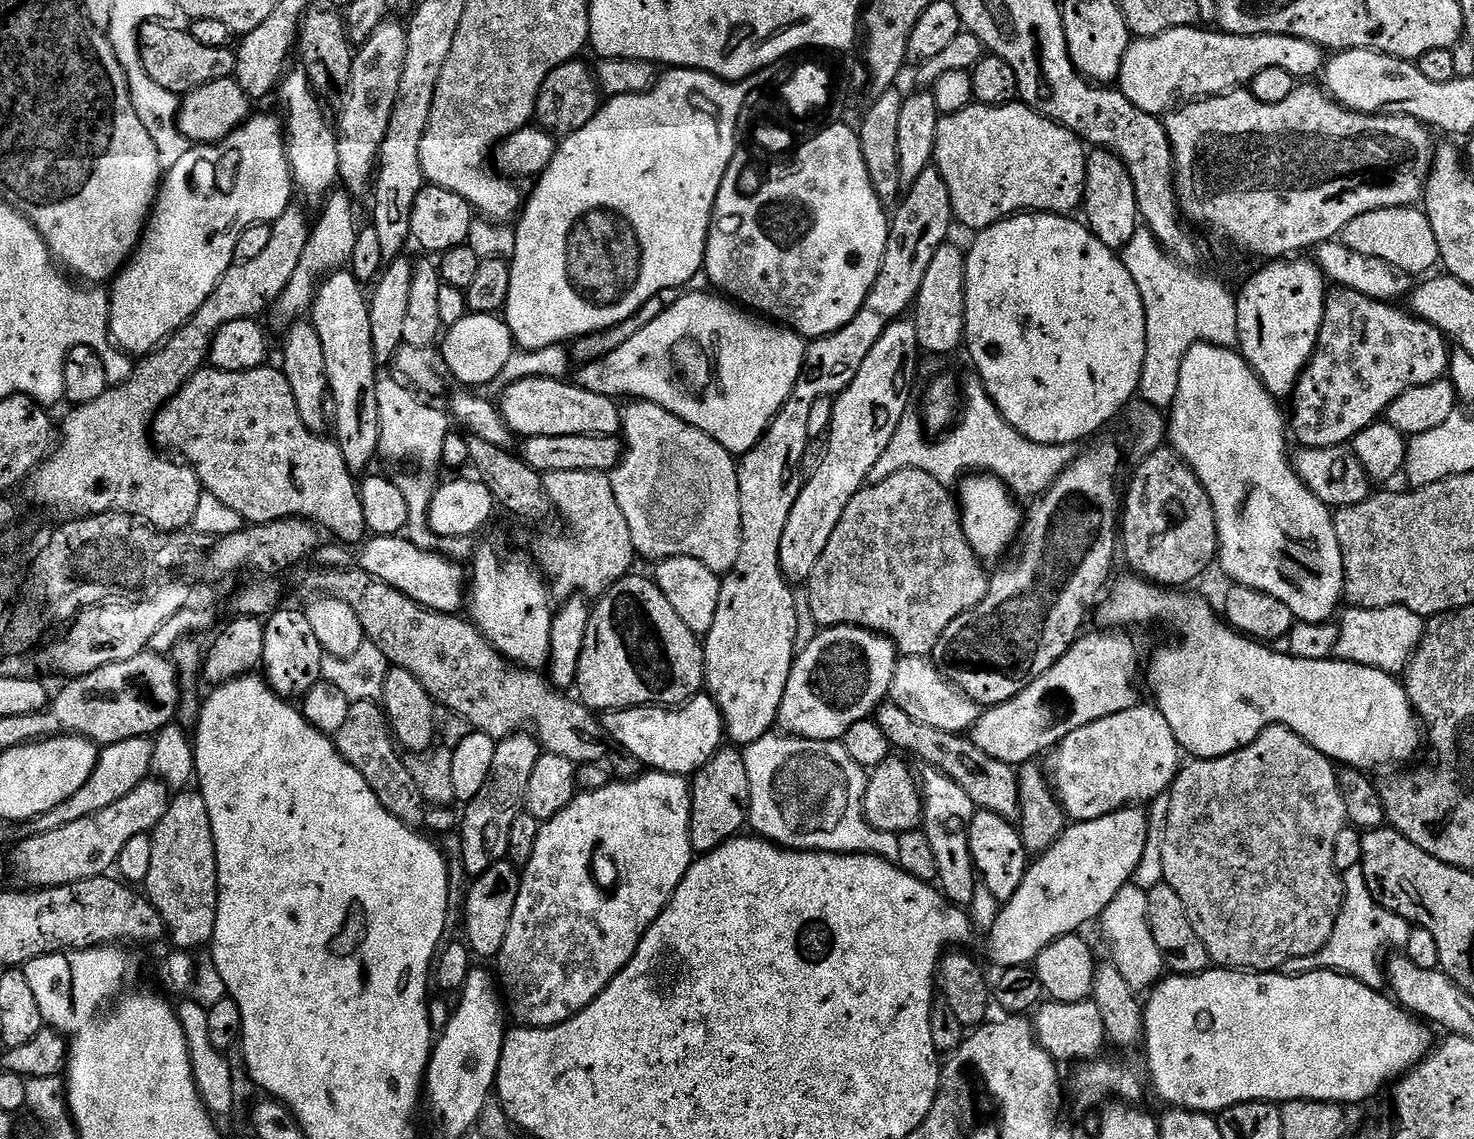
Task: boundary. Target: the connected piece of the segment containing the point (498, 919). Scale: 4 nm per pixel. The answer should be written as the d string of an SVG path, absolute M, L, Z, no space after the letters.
M507 858L500 860L490 870L481 876L475 877L468 888L468 897L464 900L464 936L473 957L492 956L499 957L502 942L506 942L506 930L510 930L510 917L514 915L514 905L518 903L518 890L520 889L521 873L516 865Z

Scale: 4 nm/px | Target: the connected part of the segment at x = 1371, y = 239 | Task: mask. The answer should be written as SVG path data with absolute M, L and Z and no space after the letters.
M1416 206L1383 208L1358 214L1358 218L1354 218L1354 222L1350 222L1344 228L1342 243L1350 246L1350 250L1358 254L1366 254L1370 258L1382 258L1382 262L1390 262L1390 266L1398 266L1398 270L1407 272L1413 278L1431 273L1433 271L1431 268L1440 264L1434 229L1431 228L1426 213Z

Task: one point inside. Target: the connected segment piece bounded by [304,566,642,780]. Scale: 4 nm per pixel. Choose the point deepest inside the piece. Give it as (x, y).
(461, 670)

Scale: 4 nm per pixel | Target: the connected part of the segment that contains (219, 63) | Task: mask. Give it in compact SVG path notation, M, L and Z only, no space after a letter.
M168 22L143 24L140 28L140 57L146 74L166 86L166 90L187 94L198 86L206 86L215 80L229 79L236 70L236 54L231 47L204 46L184 28L171 28Z

